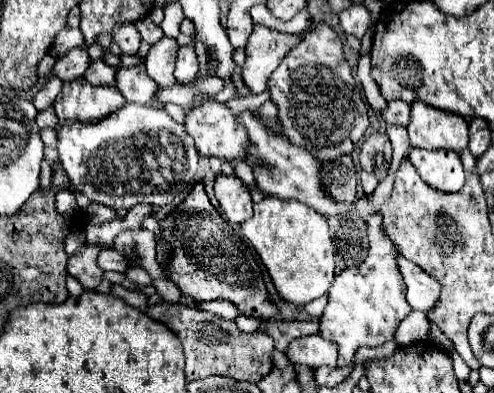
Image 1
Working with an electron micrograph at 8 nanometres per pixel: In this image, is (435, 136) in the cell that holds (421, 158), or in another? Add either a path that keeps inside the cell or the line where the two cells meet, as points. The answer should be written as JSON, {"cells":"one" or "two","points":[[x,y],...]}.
{"cells":"two","points":[[412,148],[421,148],[428,150],[448,149],[460,154]]}

